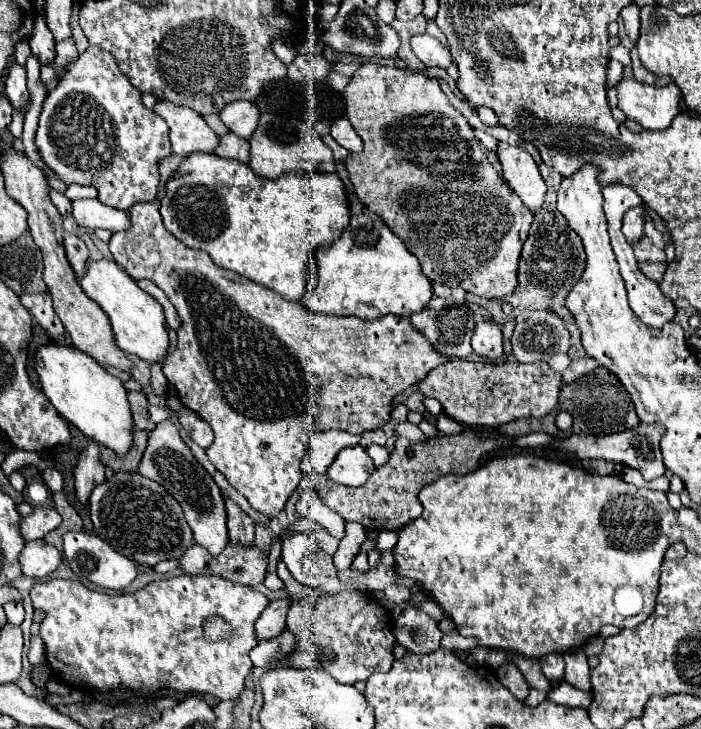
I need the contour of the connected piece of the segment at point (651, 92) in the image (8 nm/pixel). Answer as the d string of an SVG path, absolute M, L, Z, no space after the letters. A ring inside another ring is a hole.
M635 76L623 78L617 86L619 110L627 114L627 118L637 120L647 130L667 128L673 116L679 112L681 92L675 84L667 86L649 86L639 82Z

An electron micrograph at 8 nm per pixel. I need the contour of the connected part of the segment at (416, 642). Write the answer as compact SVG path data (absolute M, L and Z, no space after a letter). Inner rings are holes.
M405 608L393 622L393 634L397 644L405 646L413 654L431 654L441 646L439 624L419 608Z

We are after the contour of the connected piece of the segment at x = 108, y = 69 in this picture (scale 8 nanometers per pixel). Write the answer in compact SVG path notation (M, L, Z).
M89 46L73 64L69 64L57 86L47 92L43 110L39 114L35 146L41 160L59 180L65 184L77 182L95 186L103 204L125 212L137 202L151 202L157 198L159 162L171 154L167 124L153 110L143 106L141 92L121 72L117 60L97 46Z

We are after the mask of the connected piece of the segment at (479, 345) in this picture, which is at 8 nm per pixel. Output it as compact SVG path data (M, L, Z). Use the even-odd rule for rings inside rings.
M481 320L473 332L473 350L487 360L497 360L503 354L503 334L495 320Z

